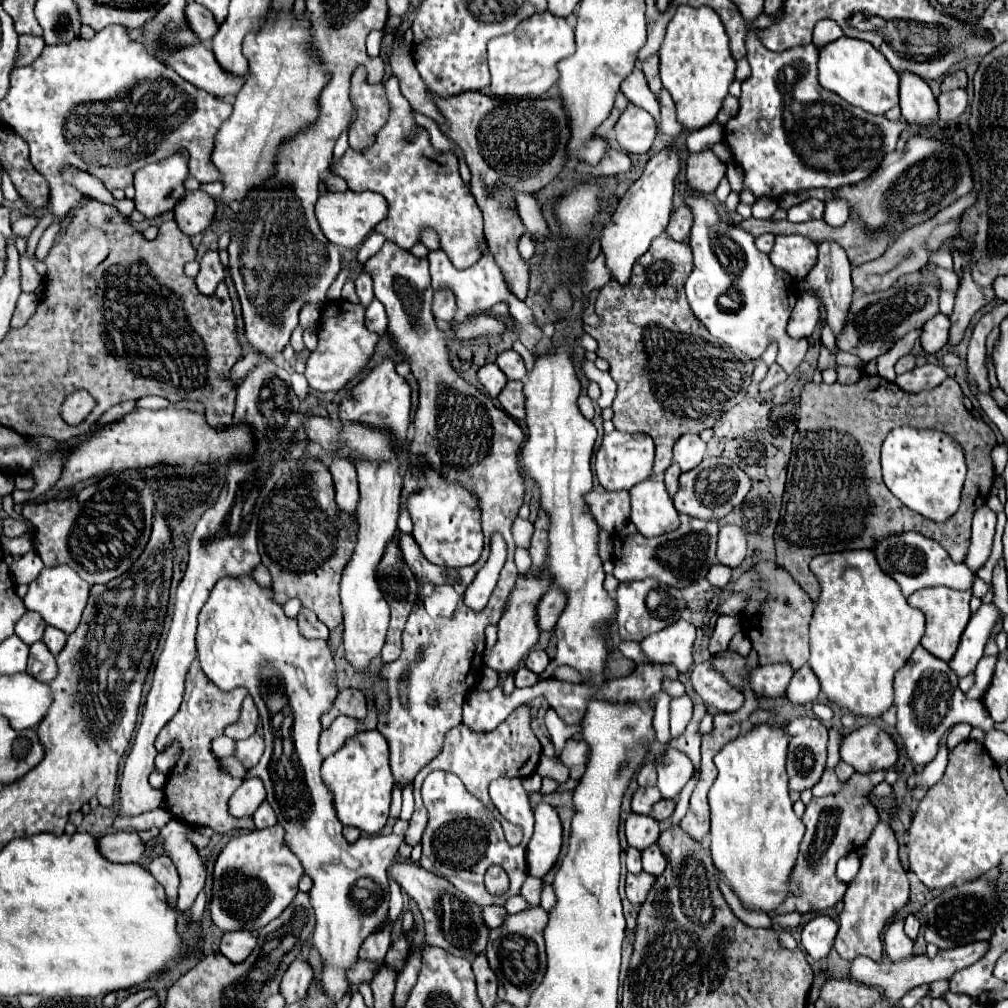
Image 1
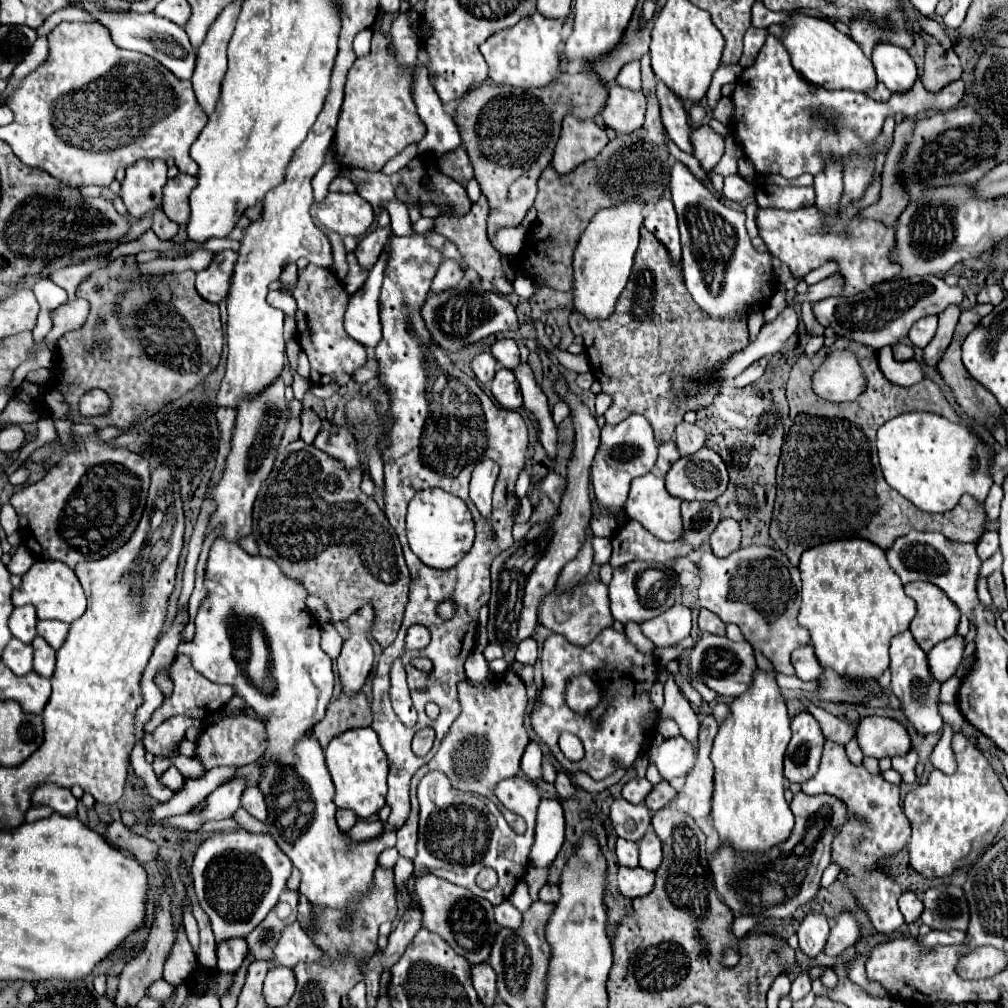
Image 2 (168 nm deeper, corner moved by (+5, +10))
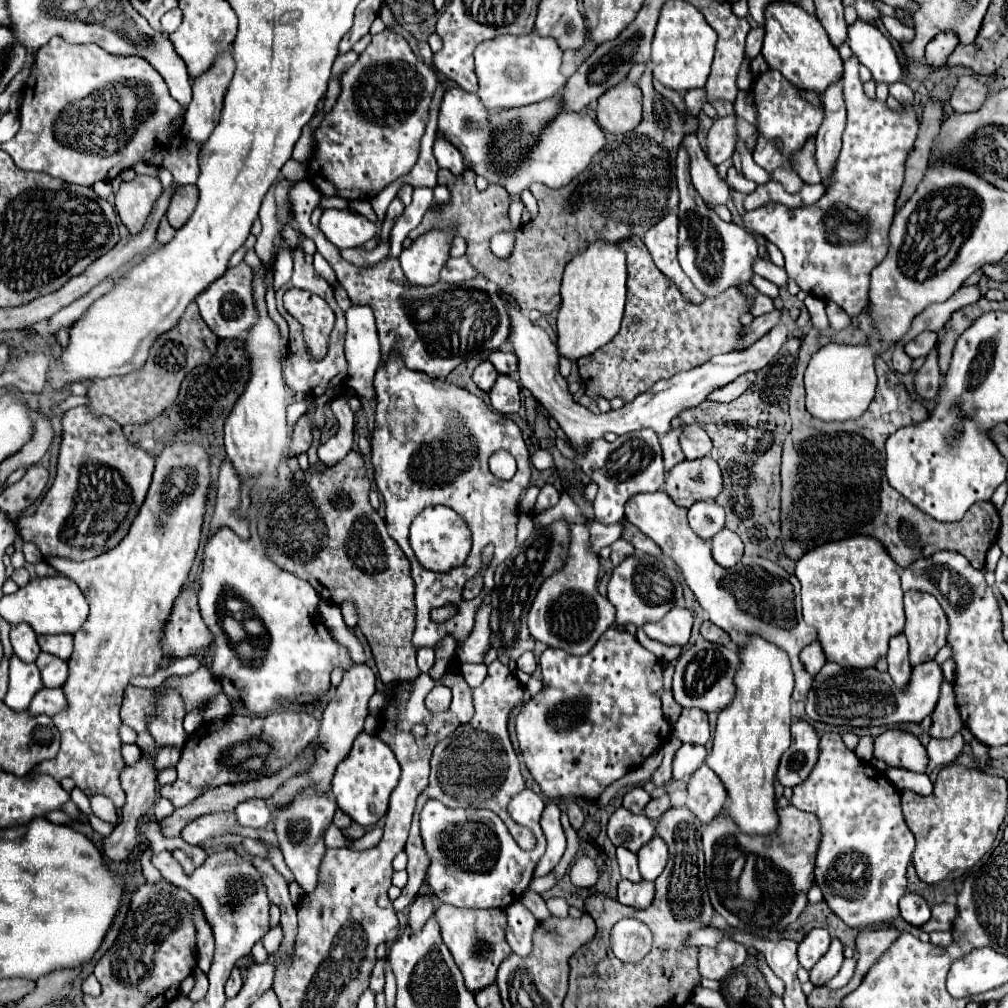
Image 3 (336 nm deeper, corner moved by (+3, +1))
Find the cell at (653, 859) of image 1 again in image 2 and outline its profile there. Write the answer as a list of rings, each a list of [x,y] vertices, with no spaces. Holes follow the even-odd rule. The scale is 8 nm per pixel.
[[[648,830],[644,838],[638,842],[638,846],[640,846],[640,866],[644,870],[656,870],[662,862],[662,844],[658,836],[652,830]]]

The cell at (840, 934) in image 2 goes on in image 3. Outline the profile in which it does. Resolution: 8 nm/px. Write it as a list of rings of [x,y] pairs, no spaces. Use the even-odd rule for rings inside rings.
[[[832,939],[828,953],[814,965],[814,969],[810,969],[810,981],[812,981],[816,987],[824,985],[826,981],[830,981],[830,979],[840,971],[840,965],[842,965],[842,961],[844,961],[844,957],[842,957],[842,947],[844,947],[844,945],[842,945],[838,939]]]

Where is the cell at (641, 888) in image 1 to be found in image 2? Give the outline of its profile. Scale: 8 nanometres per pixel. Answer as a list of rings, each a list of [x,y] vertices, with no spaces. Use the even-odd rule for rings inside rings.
[[[624,868],[618,870],[618,888],[626,898],[638,898],[646,896],[652,890],[654,884],[654,872],[648,872],[644,868]]]

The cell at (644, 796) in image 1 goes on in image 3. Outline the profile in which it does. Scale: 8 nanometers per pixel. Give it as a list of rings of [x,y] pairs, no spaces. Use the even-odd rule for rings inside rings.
[[[634,787],[624,795],[624,807],[632,813],[642,813],[648,801],[650,801],[650,795],[642,787]]]

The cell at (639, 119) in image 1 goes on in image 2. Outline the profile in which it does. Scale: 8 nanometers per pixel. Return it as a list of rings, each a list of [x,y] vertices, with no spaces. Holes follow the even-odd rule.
[[[612,86],[608,104],[604,106],[602,118],[608,128],[620,134],[632,134],[642,128],[646,112],[646,98],[642,92],[632,92],[622,86]]]

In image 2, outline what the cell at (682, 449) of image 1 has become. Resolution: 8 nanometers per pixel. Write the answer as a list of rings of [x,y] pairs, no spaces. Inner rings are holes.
[[[680,422],[676,426],[676,448],[680,456],[684,454],[694,454],[704,446],[704,430],[698,428],[696,424]]]

